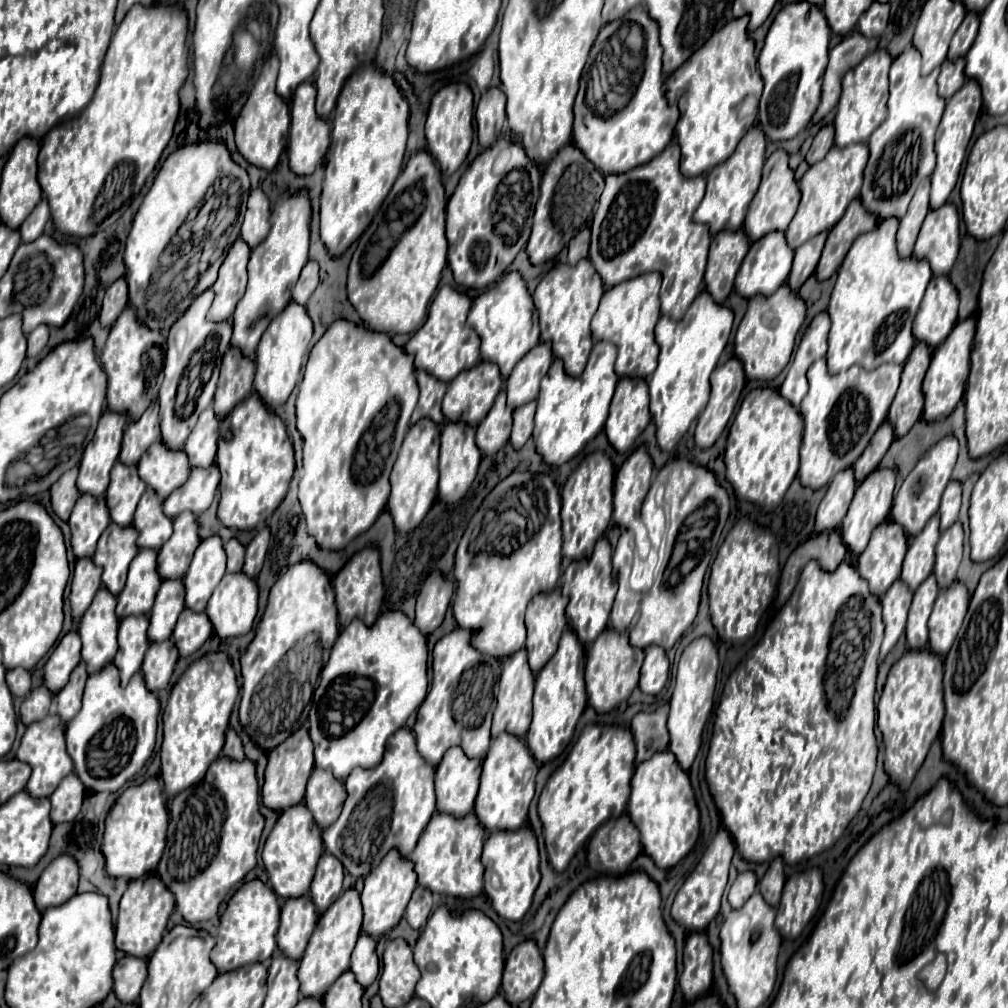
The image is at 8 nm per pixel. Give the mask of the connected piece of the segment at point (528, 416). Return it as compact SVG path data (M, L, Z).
M527 402L527 406L519 406L513 414L513 430L511 430L511 444L513 448L521 448L533 432L533 416L535 416L535 402Z

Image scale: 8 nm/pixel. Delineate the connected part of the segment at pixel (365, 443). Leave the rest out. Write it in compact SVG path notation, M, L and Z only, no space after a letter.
M337 320L327 328L327 332L321 336L321 340L311 350L309 360L305 364L303 380L301 380L301 386L299 386L297 412L295 412L297 414L297 430L303 436L303 476L301 476L301 482L299 482L299 502L301 502L303 514L307 518L307 530L309 530L311 536L315 536L315 540L321 548L329 548L329 550L345 548L355 536L363 534L375 522L379 512L385 508L387 498L389 498L389 472L391 472L391 466L397 458L399 446L405 438L405 432L409 430L409 418L411 418L411 412L417 404L417 396L419 396L419 388L417 388L417 382L415 382L413 358L403 348L395 346L387 334L371 334L361 324L353 324L353 322L347 322L347 320Z

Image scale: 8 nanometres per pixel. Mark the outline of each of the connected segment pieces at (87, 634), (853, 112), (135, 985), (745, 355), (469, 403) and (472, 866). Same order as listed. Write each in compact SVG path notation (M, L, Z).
M99 588L87 614L83 614L79 622L79 636L83 642L81 658L87 664L87 672L97 672L109 662L117 652L117 626L119 618L115 618L115 602L117 596L107 588Z
M877 48L869 56L865 56L855 68L847 70L843 76L843 90L841 98L835 110L835 144L837 146L849 146L857 142L867 142L871 132L883 122L887 116L887 94L889 94L889 66L891 66L891 56L887 50Z
M123 956L113 968L113 992L121 1002L137 1002L139 990L147 978L147 960Z
M787 282L771 298L749 298L747 312L735 334L735 356L741 360L749 380L771 380L787 366L805 318L807 304L799 294L787 290Z
M479 362L471 370L463 370L447 388L443 398L443 414L449 420L463 420L477 426L489 412L501 390L501 374L493 362Z
M435 812L435 818L431 818L427 830L423 830L423 838L419 838L411 854L415 872L419 876L417 882L437 894L451 894L459 898L477 896L483 890L481 848L485 834L487 832L483 830L483 826L479 826L479 820L473 812L463 818Z

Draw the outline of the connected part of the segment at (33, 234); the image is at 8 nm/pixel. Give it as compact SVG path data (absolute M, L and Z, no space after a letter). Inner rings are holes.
M43 198L19 228L23 242L33 242L43 232L47 218L49 218L49 206L47 206L47 200Z

